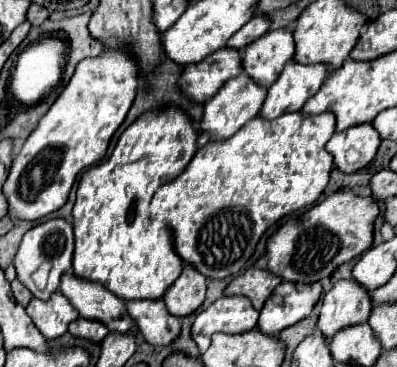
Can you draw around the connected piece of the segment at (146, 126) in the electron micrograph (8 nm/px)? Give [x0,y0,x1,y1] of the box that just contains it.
[72,109,198,301]

